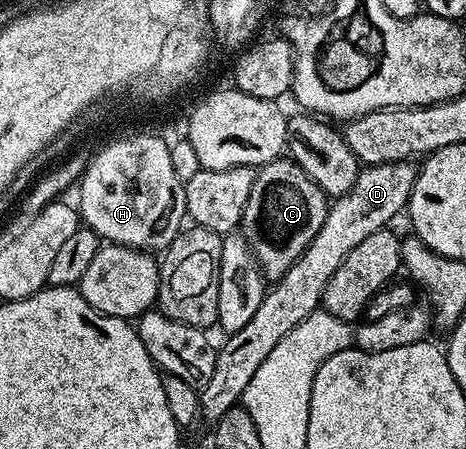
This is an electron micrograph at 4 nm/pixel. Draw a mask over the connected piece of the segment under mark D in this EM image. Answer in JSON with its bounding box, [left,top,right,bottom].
[199,160,418,426]

